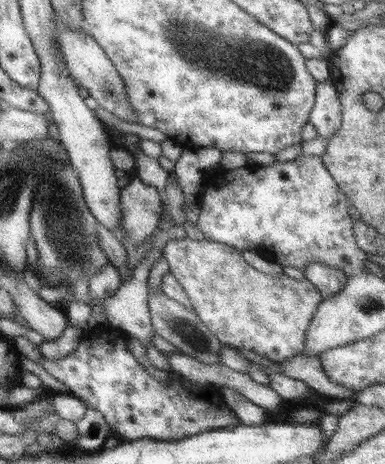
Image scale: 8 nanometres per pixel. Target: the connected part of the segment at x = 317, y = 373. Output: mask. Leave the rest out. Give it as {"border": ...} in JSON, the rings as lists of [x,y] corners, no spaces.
{"border":[[[302,353],[289,357],[287,360],[276,362],[282,374],[298,381],[303,381],[318,394],[334,399],[356,401],[357,393],[351,393],[341,385],[334,383],[325,373],[321,358],[317,356],[303,356]]]}

